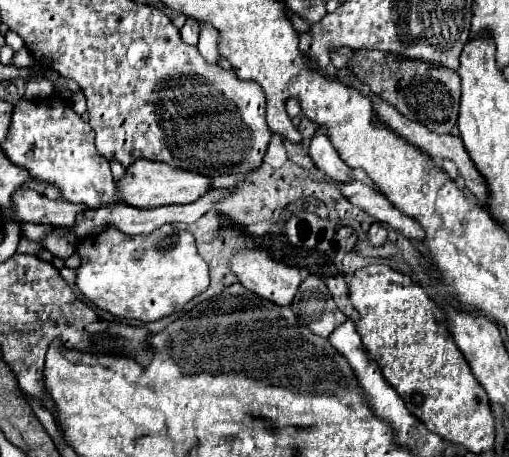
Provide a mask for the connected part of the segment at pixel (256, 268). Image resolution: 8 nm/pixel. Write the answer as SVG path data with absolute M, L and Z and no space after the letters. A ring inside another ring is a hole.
M258 246L236 250L230 256L230 270L238 278L238 282L244 284L244 288L248 288L256 296L266 298L266 300L270 300L274 304L280 304L280 306L288 306L292 302L292 298L294 298L294 294L298 290L298 284L302 282L296 266L288 266L288 264L282 264L282 262L274 260L268 254L268 250L258 248Z

